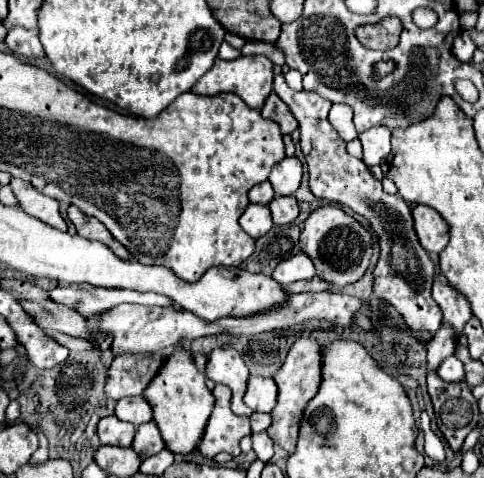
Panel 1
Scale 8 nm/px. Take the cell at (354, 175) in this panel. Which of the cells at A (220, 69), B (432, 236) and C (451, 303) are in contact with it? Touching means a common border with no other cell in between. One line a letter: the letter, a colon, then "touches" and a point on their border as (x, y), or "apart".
A: touches (272, 83)
B: touches (416, 232)
C: touches (435, 301)

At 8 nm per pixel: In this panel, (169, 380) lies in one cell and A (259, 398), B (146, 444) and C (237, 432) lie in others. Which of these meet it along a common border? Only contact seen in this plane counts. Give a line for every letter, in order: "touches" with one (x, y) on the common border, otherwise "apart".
A: apart
B: touches (159, 432)
C: touches (207, 419)

